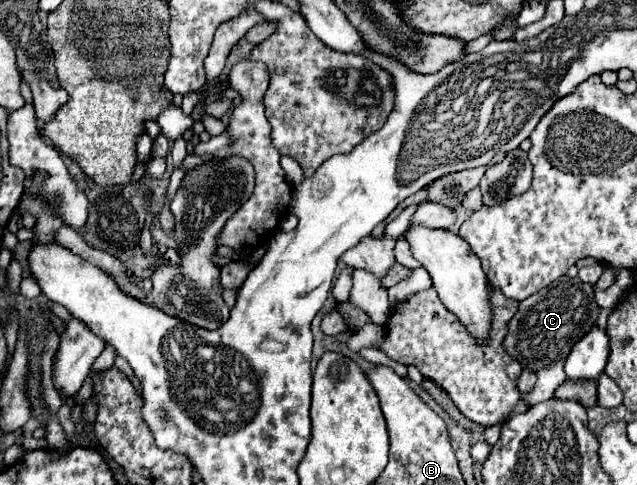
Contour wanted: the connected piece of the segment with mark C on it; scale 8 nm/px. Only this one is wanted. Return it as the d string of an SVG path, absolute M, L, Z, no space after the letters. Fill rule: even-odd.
M562 276L552 282L548 288L532 294L530 298L520 302L516 316L508 322L508 334L504 338L504 350L520 362L522 368L528 368L538 376L530 394L524 400L534 406L542 400L554 398L554 392L560 384L564 384L564 360L570 354L572 346L586 336L600 316L600 306L594 298L594 288L580 278Z

